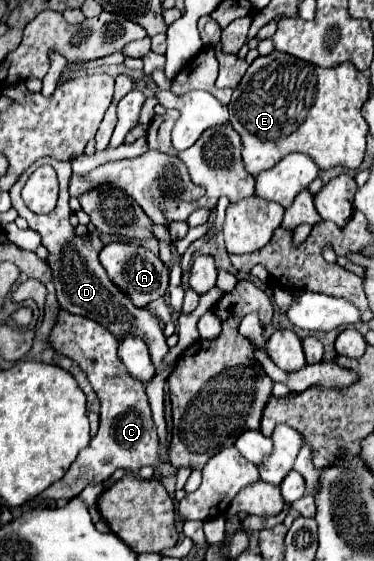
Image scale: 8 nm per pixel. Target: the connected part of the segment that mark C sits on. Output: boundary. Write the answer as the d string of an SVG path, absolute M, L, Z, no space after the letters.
M60 310L58 320L48 336L48 344L54 352L74 360L86 372L92 388L100 398L100 430L90 440L90 444L78 454L72 464L72 470L68 470L62 480L58 480L48 492L44 492L42 498L70 500L78 496L88 484L106 482L116 472L116 468L124 468L132 474L138 474L140 466L148 464L159 471L161 476L174 476L178 469L161 460L158 455L158 436L150 414L146 384L132 378L122 360L116 356L116 336L102 328L102 324L86 316L74 316L66 310Z

